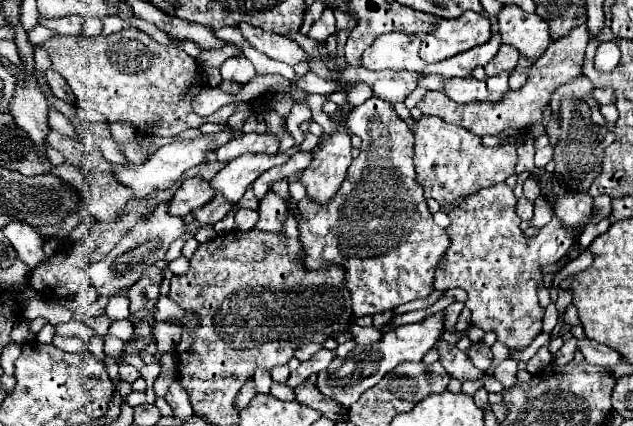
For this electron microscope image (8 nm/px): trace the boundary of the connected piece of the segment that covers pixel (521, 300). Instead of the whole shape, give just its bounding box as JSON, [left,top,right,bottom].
[436,183,576,351]

